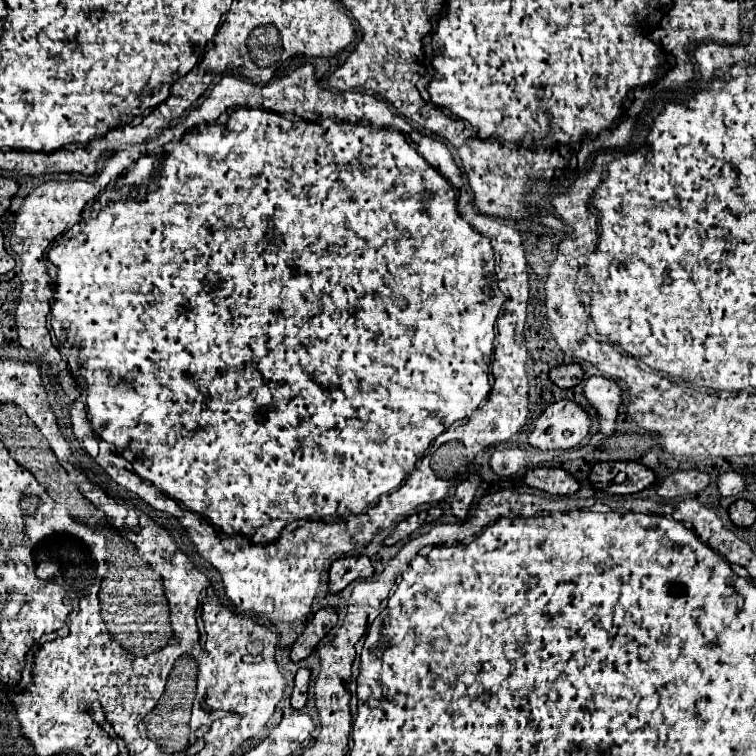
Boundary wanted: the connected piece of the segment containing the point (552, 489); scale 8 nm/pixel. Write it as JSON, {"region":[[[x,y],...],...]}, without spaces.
{"region":[[[538,467],[526,473],[524,477],[526,485],[548,491],[552,495],[572,495],[580,489],[580,483],[572,477],[572,473],[564,469],[552,469],[552,467]]]}

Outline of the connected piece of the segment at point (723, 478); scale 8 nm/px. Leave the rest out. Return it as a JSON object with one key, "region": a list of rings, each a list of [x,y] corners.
{"region":[[[728,471],[728,473],[720,475],[718,487],[720,487],[720,493],[724,497],[732,497],[732,495],[738,495],[740,491],[744,491],[746,479],[744,479],[744,475],[740,475],[736,471]]]}

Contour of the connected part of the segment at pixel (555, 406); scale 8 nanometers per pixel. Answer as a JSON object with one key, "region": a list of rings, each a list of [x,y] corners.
{"region":[[[570,399],[552,403],[534,423],[528,443],[538,449],[576,447],[590,431],[590,413]]]}

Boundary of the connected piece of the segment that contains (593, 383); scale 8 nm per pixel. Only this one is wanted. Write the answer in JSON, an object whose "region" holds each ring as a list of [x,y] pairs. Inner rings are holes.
{"region":[[[590,377],[584,385],[584,395],[600,413],[600,433],[610,437],[614,433],[622,405],[620,385],[606,377]]]}

